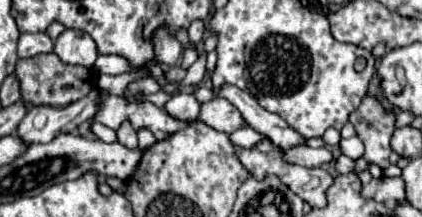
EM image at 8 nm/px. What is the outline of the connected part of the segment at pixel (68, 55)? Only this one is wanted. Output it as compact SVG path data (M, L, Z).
M65 29L55 41L55 53L59 55L61 61L83 67L93 67L99 55L91 35L79 29Z

